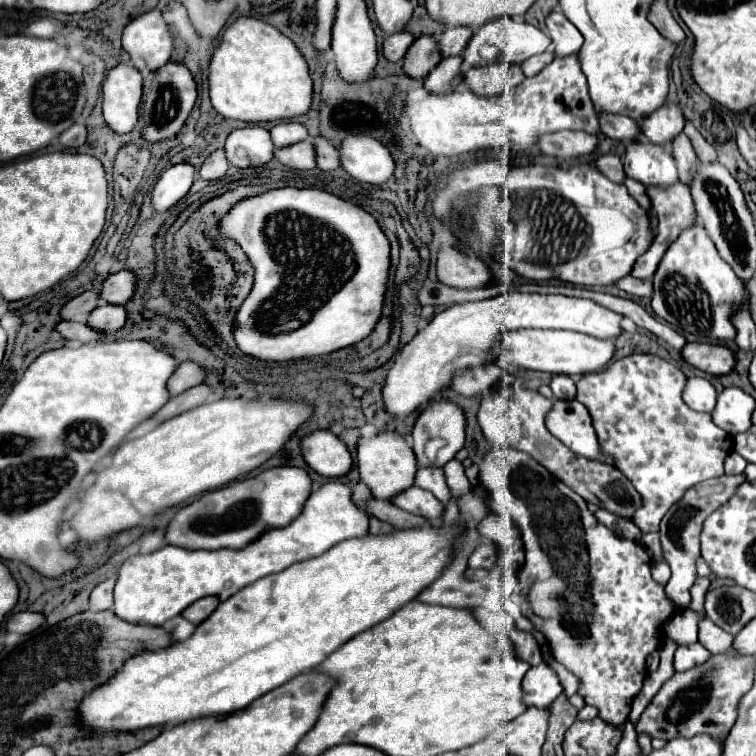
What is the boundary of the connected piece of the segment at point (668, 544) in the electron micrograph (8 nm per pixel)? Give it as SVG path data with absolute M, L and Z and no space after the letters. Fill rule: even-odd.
M743 474L737 476L719 476L719 478L711 478L707 482L699 482L699 486L693 486L691 490L687 490L687 494L667 510L667 514L663 516L661 522L661 546L665 552L665 560L671 566L671 580L665 586L667 596L671 598L671 602L677 604L677 608L687 608L691 604L691 594L689 588L693 586L697 572L695 572L695 560L699 556L699 534L703 530L703 520L713 514L723 502L727 502L737 486L741 486L741 482L745 482Z

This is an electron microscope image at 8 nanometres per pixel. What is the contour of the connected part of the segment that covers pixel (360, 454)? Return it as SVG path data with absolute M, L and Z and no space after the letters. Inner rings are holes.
M381 432L373 438L361 436L357 440L357 466L361 480L371 488L373 496L379 500L391 500L401 490L407 490L413 484L417 472L413 448L405 440L405 436L397 432Z

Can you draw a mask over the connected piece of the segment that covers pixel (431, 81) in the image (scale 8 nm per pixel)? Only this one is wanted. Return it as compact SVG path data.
M451 56L451 58L441 58L439 66L435 66L435 70L431 70L431 74L425 78L425 88L429 92L453 92L463 76L461 76L461 56Z

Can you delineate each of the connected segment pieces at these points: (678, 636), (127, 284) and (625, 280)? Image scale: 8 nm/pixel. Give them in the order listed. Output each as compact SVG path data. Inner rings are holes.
M687 608L681 614L673 614L665 622L665 634L669 638L673 638L677 644L691 644L697 640L697 624L703 618L705 618L705 614Z
M121 270L111 274L103 286L101 286L101 300L109 302L109 304L127 304L127 300L133 296L135 292L135 274L129 270Z
M623 276L621 282L617 284L617 288L631 294L631 296L651 296L653 294L651 280L639 280L633 276Z

